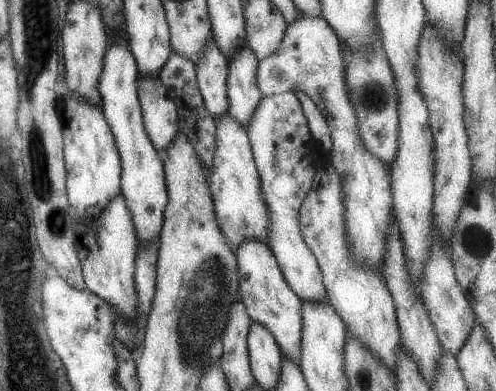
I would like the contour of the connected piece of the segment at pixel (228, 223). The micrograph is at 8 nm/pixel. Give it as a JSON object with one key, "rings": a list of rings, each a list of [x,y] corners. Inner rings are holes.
{"rings":[[[229,115],[214,121],[215,147],[213,163],[208,173],[208,190],[211,194],[213,215],[221,233],[234,249],[243,239],[257,239],[267,243],[267,207],[259,191],[259,175],[255,167],[251,145],[243,127]]]}

